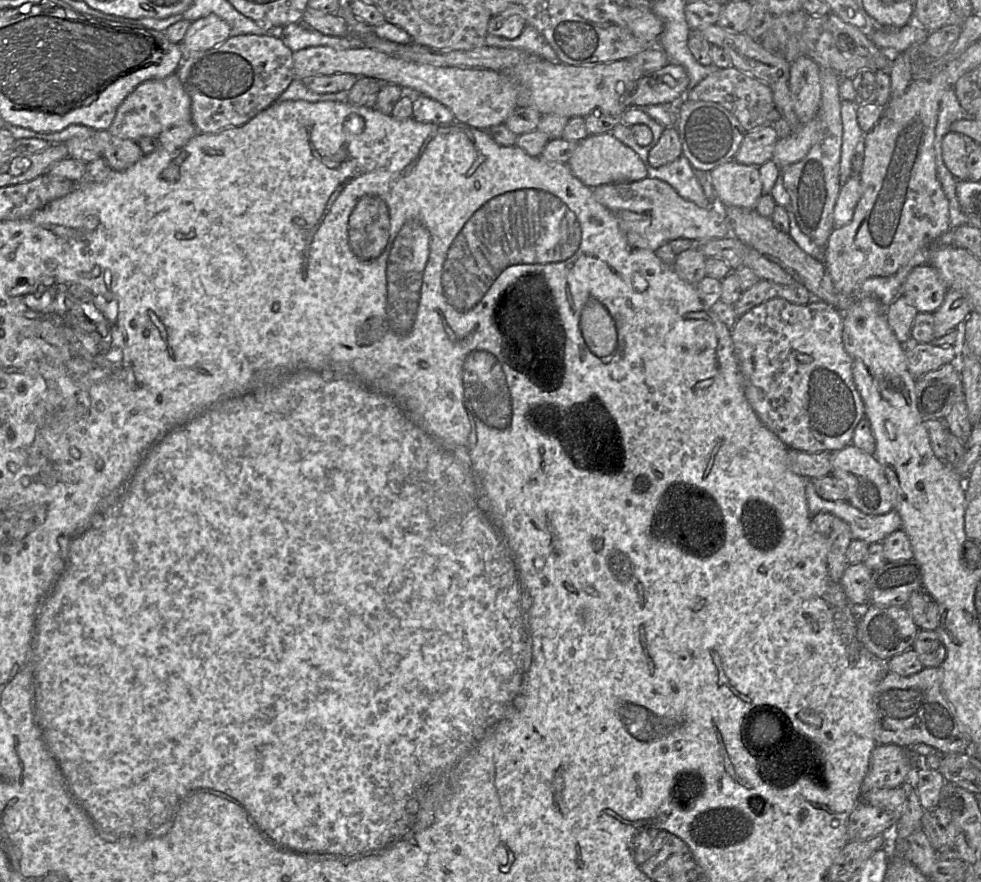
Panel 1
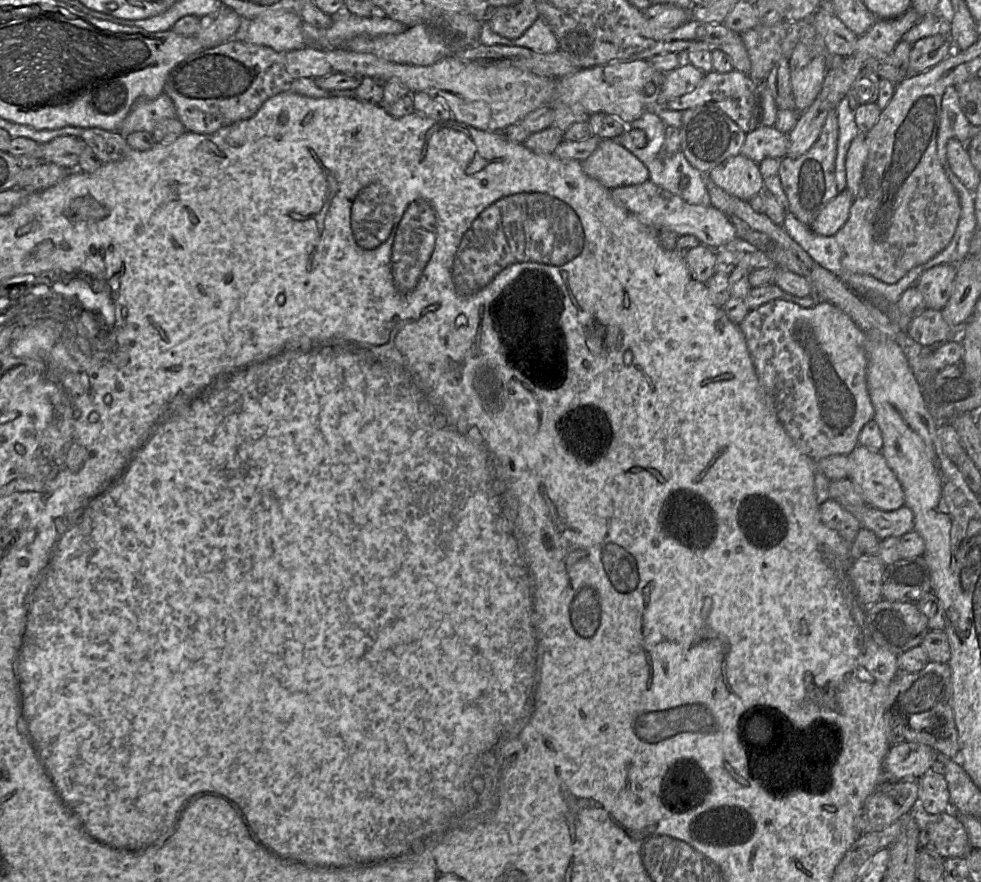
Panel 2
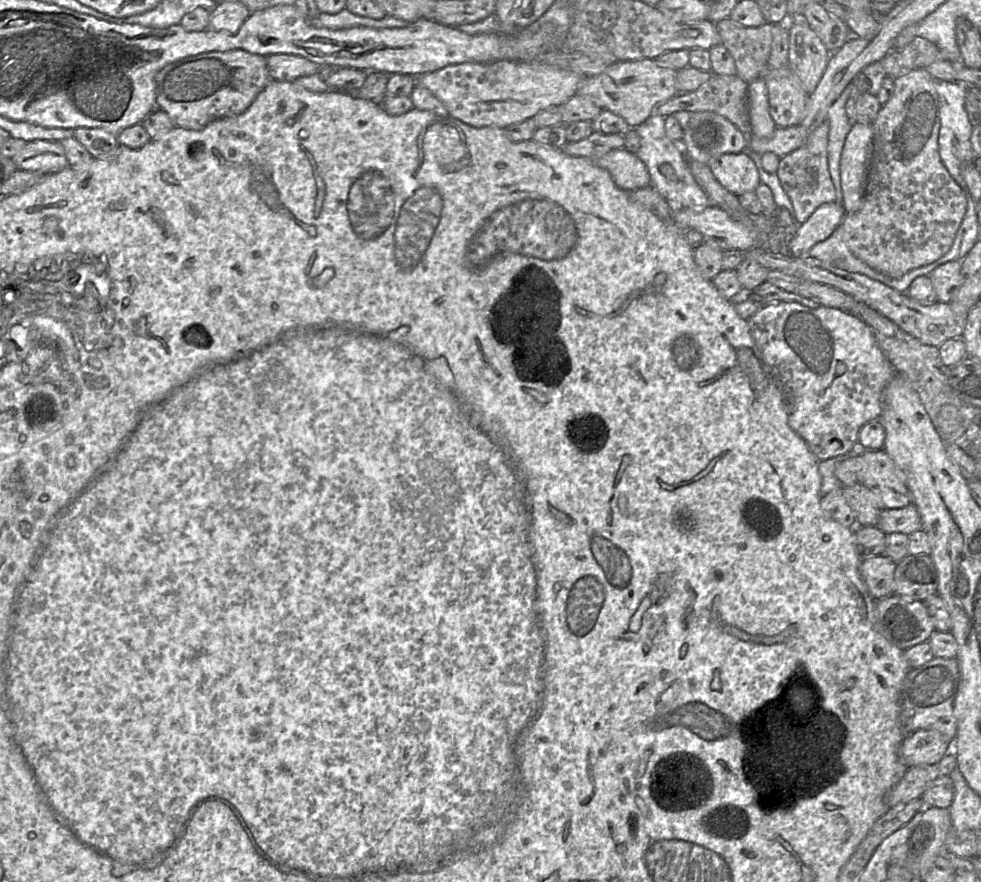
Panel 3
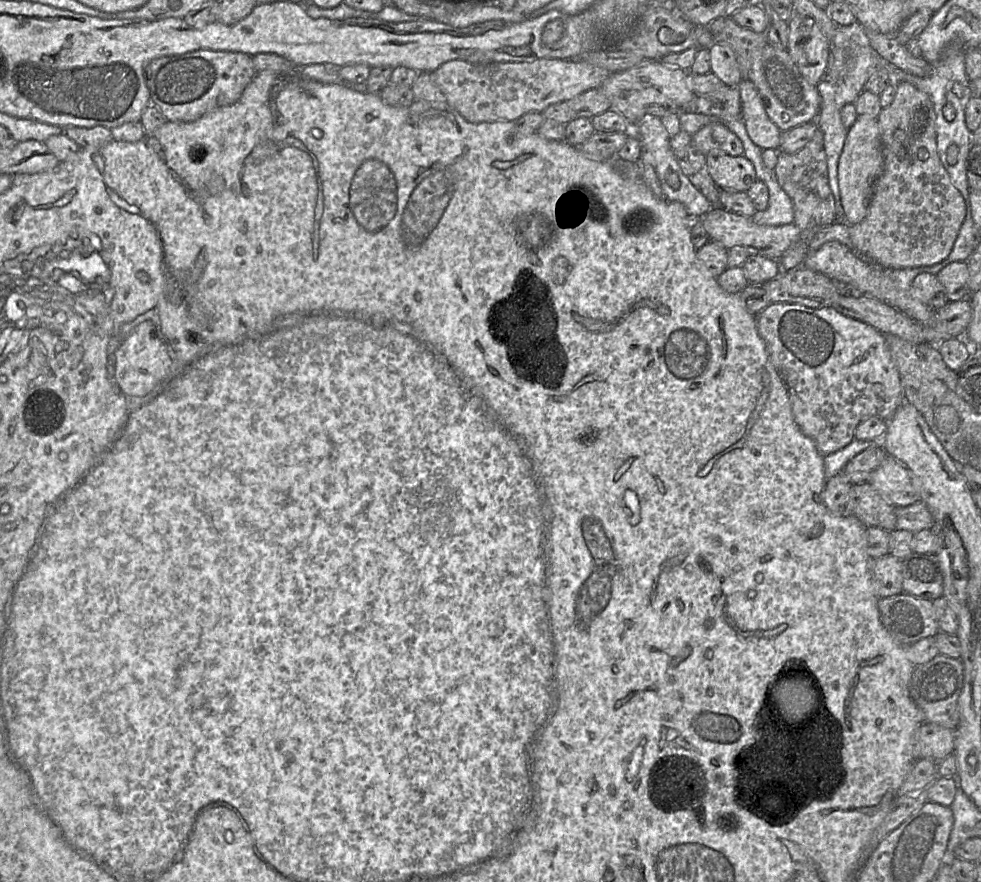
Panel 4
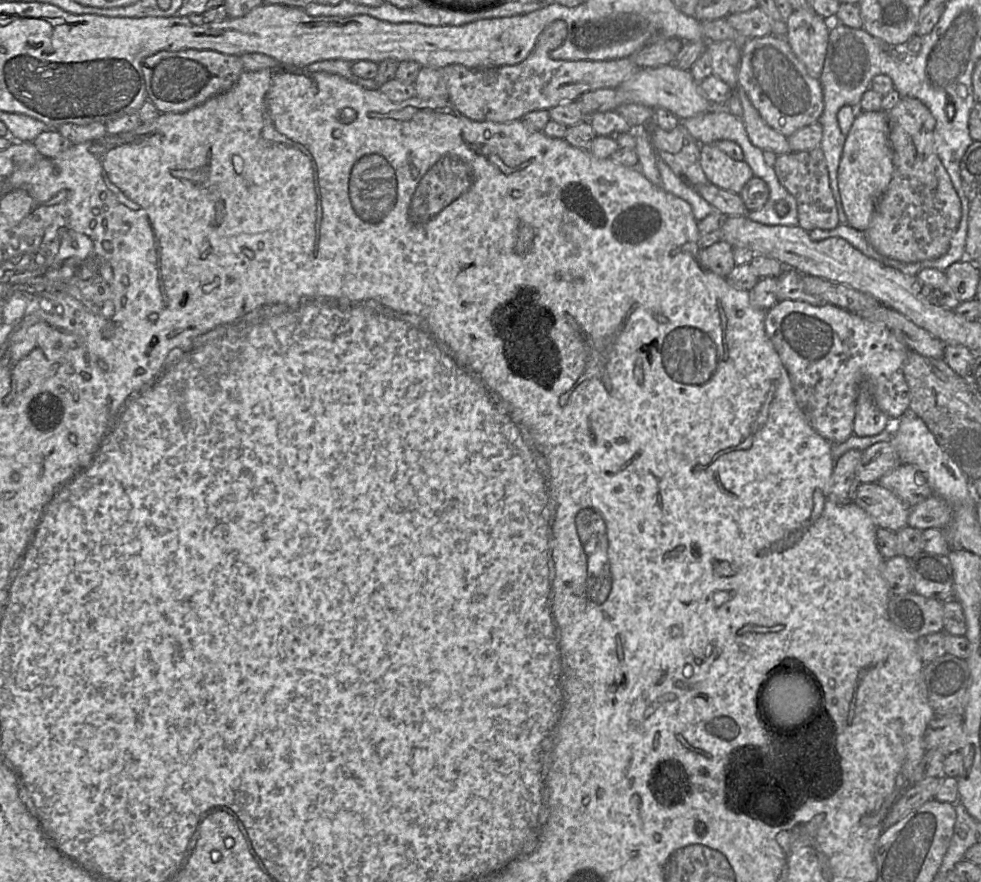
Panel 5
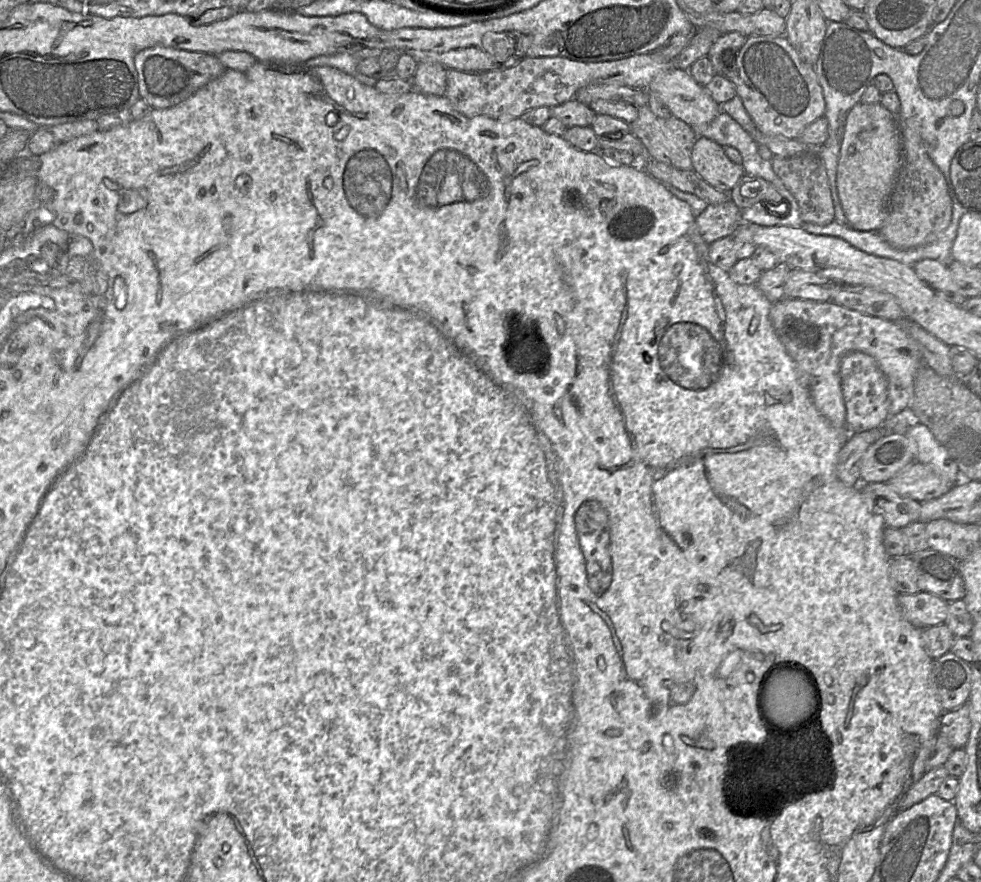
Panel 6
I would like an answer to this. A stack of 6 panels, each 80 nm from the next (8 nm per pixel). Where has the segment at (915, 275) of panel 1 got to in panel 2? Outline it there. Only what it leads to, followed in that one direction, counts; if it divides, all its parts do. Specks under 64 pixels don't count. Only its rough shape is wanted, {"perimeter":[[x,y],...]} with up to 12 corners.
{"perimeter":[[957,265],[923,272],[914,284],[927,308],[950,299]]}

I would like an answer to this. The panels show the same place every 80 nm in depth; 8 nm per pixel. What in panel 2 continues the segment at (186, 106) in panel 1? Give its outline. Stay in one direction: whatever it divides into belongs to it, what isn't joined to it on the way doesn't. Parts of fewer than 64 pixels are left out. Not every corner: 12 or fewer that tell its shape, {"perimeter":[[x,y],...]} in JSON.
{"perimeter":[[167,94],[133,104],[118,132],[152,133],[158,122],[177,117]]}

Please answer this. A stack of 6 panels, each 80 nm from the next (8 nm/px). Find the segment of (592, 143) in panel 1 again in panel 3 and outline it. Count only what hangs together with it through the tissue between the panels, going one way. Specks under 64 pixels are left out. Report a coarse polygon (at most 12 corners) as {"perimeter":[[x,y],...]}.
{"perimeter":[[624,148],[593,161],[620,189],[650,186],[645,164]]}

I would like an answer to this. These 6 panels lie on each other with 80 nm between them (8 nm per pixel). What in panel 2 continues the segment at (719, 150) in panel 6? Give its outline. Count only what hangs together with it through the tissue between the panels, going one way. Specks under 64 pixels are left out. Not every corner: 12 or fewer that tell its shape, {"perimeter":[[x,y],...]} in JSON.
{"perimeter":[[741,153],[708,182],[745,201],[765,189],[759,164]]}

